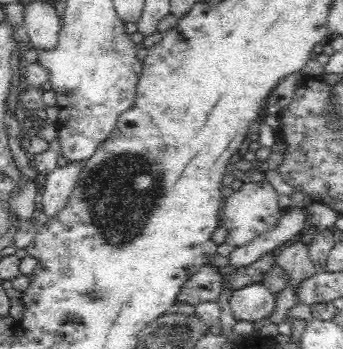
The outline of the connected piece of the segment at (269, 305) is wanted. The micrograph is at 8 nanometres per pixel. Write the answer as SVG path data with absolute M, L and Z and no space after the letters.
M262 283L245 285L234 290L230 297L230 309L236 321L260 321L272 313L275 298Z

